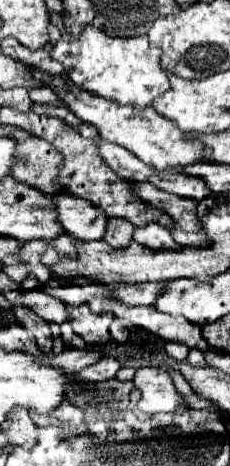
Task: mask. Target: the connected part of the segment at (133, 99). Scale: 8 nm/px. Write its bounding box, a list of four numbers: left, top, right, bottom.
[50,25,168,107]

